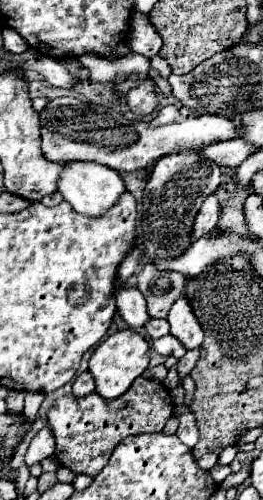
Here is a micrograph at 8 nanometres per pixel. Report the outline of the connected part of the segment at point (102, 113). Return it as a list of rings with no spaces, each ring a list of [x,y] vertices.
[[[79,97],[51,99],[41,111],[41,151],[49,161],[95,161],[117,171],[147,167],[153,159],[173,153],[175,147],[199,147],[243,135],[243,125],[235,127],[219,115],[183,117],[175,105],[165,105],[151,121],[127,119],[113,103],[91,103]]]

